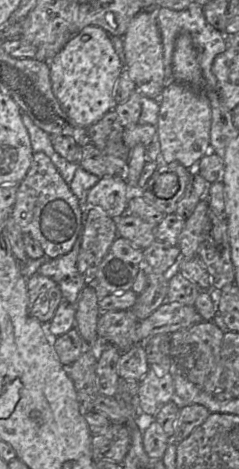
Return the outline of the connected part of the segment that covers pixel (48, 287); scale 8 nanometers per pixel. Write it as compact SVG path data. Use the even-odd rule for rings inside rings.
M35 273L27 280L29 313L45 326L64 300L59 285L47 276Z

